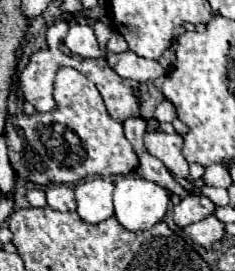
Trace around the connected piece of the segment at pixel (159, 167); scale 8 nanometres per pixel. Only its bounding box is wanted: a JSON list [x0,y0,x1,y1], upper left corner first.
[131,138,204,198]

